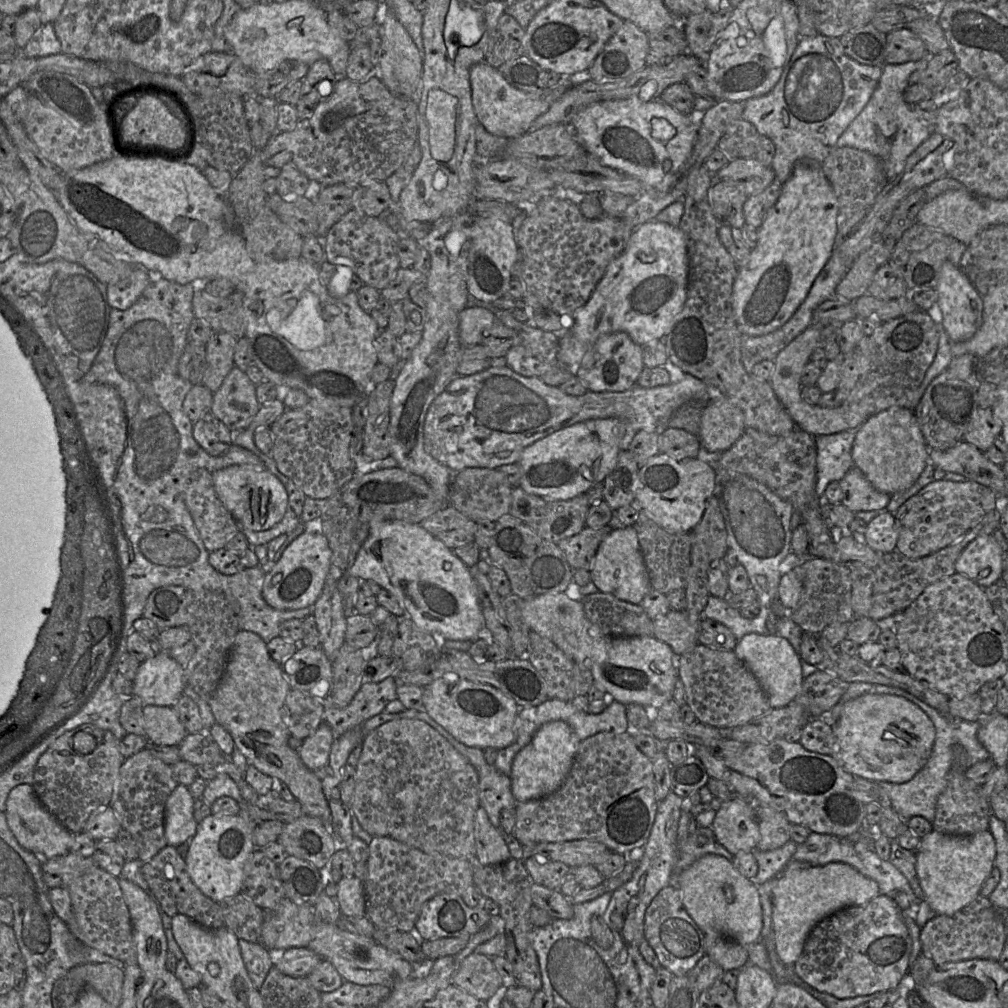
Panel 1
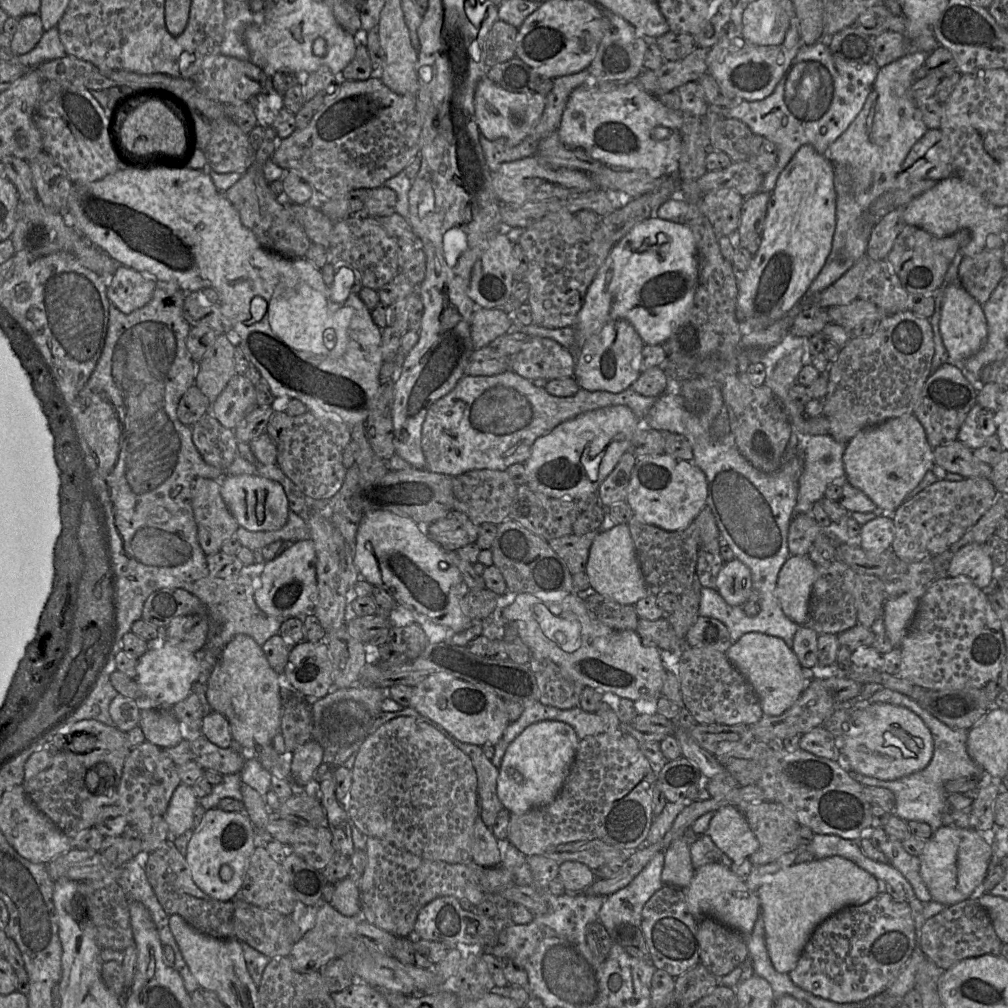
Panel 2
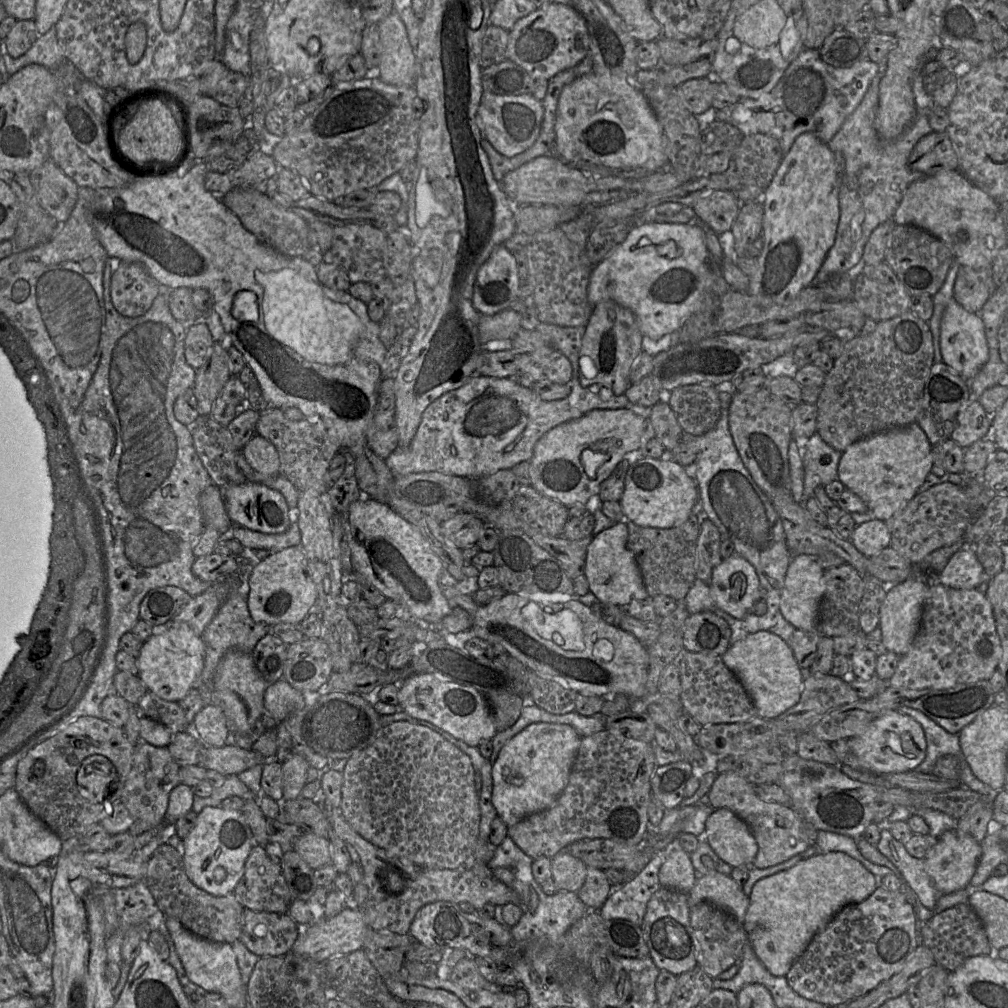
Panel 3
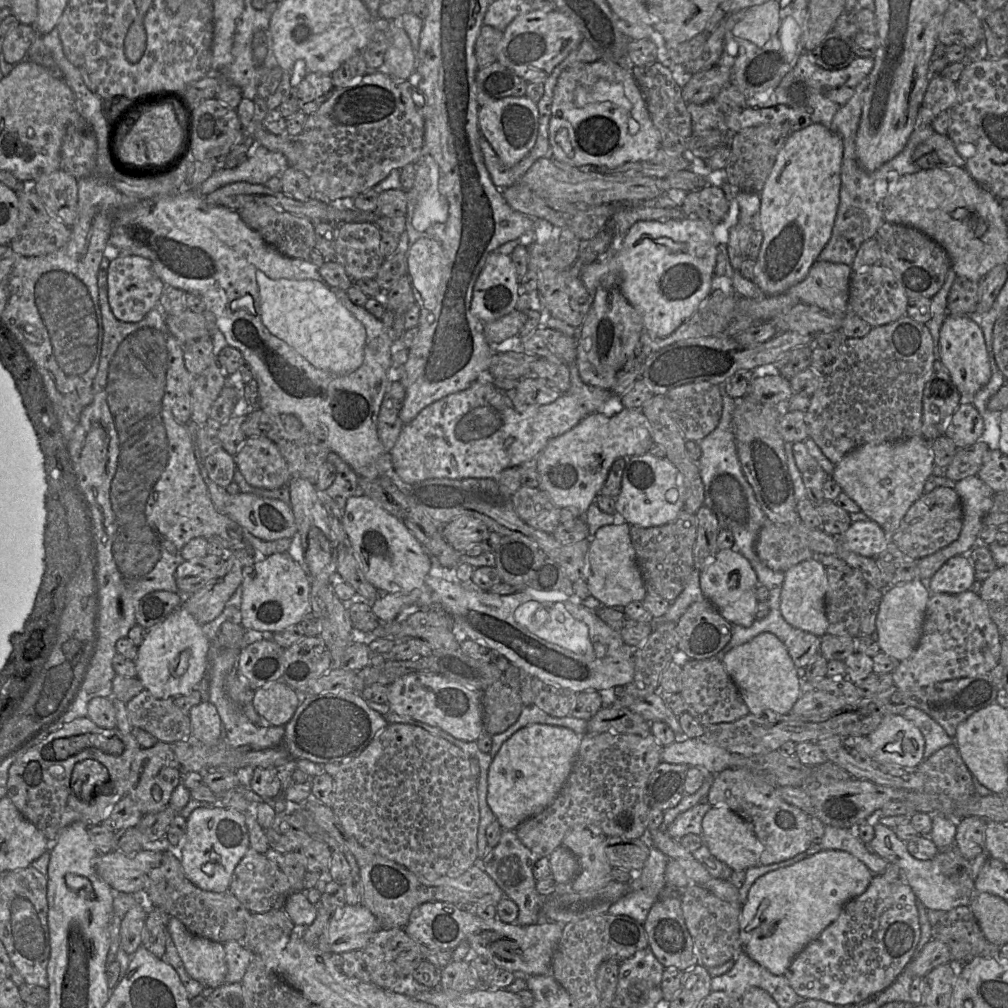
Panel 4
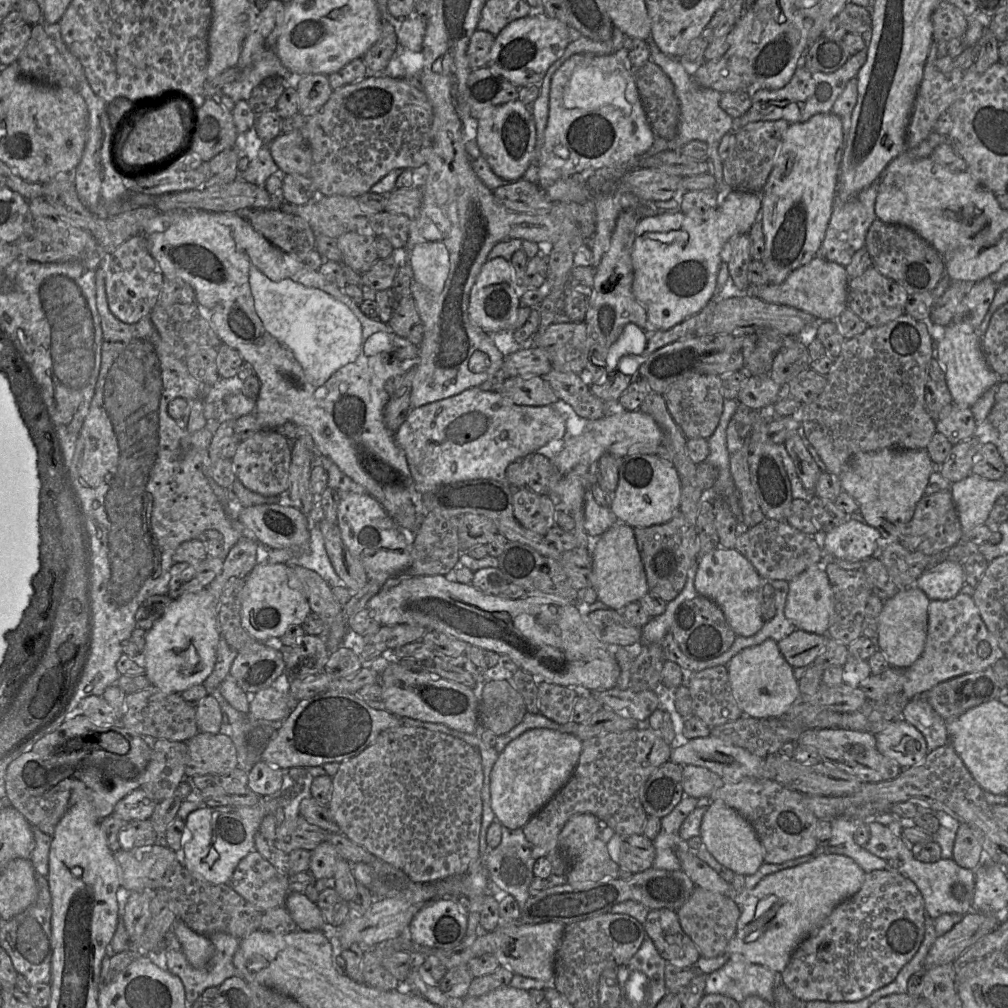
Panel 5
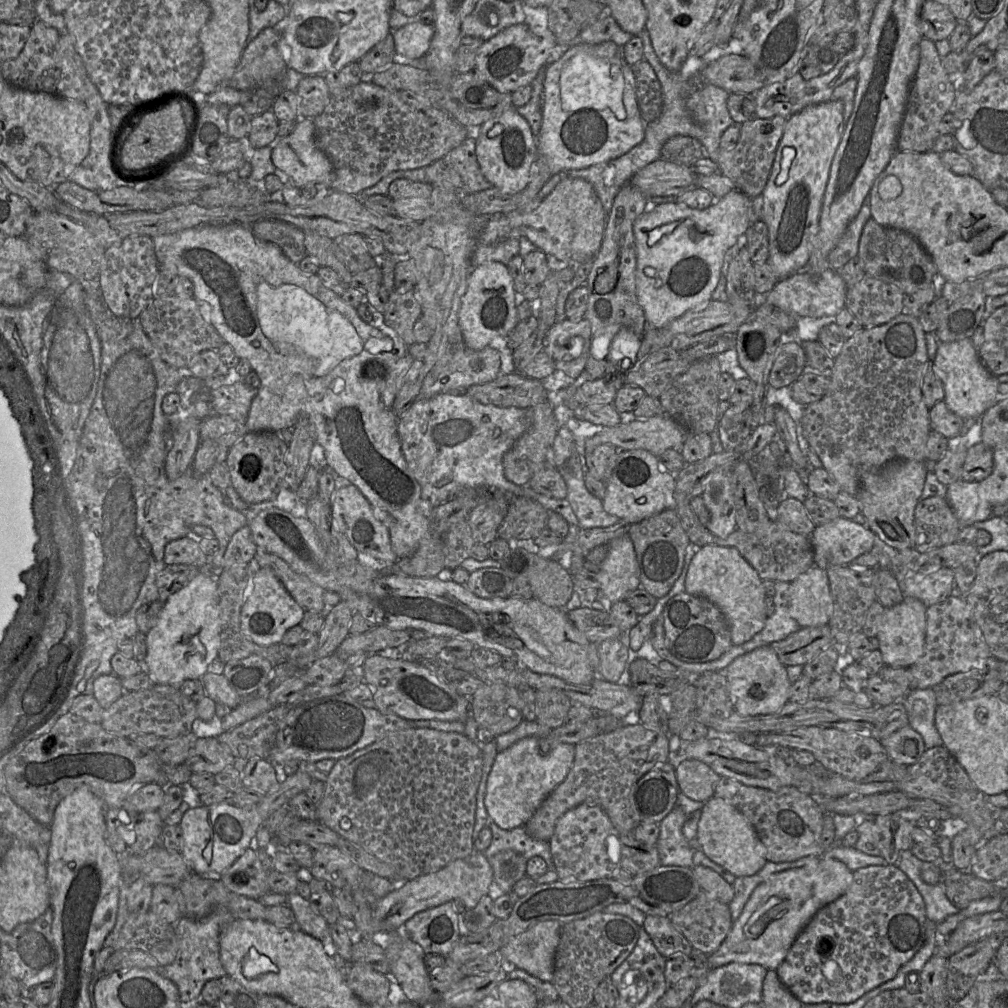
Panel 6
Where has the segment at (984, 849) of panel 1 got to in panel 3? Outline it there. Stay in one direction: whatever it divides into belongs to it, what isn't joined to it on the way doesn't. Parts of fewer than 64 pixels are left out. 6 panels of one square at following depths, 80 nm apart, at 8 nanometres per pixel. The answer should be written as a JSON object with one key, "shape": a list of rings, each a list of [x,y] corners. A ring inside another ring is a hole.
{"shape":[[[957,830],[946,831],[933,842],[925,857],[926,871],[933,885],[942,895],[954,893],[969,887],[981,854],[981,843],[973,837]]]}

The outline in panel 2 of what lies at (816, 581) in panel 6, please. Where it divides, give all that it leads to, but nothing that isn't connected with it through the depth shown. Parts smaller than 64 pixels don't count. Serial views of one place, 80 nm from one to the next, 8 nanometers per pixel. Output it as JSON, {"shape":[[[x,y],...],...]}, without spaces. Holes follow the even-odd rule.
{"shape":[[[808,555],[790,556],[782,566],[777,580],[777,597],[784,614],[798,625],[804,625],[808,616],[811,589],[816,577],[816,564]]]}

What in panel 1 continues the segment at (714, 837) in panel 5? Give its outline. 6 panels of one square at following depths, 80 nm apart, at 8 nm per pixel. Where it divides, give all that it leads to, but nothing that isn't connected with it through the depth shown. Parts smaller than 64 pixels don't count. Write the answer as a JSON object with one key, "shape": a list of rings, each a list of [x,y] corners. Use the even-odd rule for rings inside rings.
{"shape":[[[734,797],[716,812],[712,829],[718,842],[730,853],[752,852],[760,840],[759,825],[748,799]]]}

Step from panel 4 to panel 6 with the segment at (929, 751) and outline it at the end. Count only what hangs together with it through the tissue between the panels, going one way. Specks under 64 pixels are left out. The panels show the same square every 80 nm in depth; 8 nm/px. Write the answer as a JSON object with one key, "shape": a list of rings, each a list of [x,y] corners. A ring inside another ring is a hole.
{"shape":[[[932,688],[913,689],[903,699],[909,725],[923,738],[925,748],[942,746],[943,740],[935,726],[937,702]]]}

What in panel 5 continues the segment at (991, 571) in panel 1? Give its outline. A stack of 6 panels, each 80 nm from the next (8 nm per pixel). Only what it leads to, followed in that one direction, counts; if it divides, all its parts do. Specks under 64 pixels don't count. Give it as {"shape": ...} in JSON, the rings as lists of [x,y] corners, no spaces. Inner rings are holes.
{"shape":[[[943,561],[927,569],[917,579],[915,586],[931,601],[952,599],[966,587],[963,566],[960,562]]]}

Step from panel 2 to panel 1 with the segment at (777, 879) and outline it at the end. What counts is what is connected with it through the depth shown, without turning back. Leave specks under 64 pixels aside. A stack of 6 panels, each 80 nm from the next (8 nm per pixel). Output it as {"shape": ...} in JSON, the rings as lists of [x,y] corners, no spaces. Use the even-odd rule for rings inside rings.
{"shape":[[[842,862],[814,865],[809,869],[782,871],[772,889],[772,928],[780,960],[793,966],[812,929],[824,918],[848,906],[862,906],[879,896],[878,884]]]}

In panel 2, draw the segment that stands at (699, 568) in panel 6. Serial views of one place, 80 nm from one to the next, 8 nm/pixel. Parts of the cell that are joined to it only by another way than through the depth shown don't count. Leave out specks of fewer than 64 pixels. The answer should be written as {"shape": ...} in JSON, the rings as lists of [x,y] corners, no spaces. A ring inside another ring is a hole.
{"shape":[[[737,558],[724,563],[717,576],[716,590],[729,605],[744,605],[752,592],[750,569]]]}

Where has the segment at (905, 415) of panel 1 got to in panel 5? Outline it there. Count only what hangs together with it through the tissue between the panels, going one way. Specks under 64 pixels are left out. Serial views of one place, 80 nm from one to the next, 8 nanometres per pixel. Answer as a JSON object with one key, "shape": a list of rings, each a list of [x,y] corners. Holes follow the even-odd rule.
{"shape":[[[891,447],[857,453],[838,478],[842,490],[859,505],[866,524],[876,528],[886,543],[893,543],[901,541],[932,472],[933,461],[926,449]]]}

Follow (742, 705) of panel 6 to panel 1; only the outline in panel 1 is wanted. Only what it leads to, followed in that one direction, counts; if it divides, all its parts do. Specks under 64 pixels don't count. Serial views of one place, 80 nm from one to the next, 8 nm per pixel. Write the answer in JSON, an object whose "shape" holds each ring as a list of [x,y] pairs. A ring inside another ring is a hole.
{"shape":[[[749,633],[737,642],[733,652],[758,679],[772,709],[787,706],[800,693],[804,680],[801,659],[787,639],[776,635]]]}

